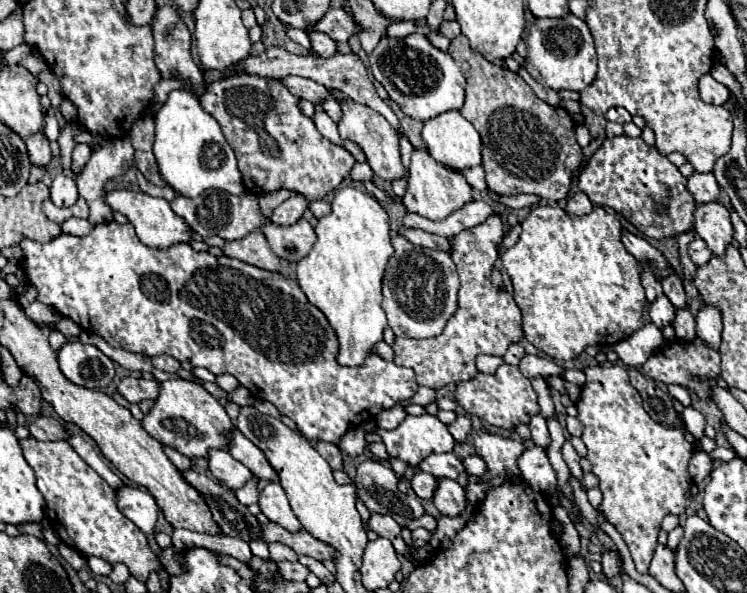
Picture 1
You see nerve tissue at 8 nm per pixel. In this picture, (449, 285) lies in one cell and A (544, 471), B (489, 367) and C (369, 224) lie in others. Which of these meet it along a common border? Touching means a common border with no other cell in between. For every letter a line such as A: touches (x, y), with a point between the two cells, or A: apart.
A: apart
B: apart
C: touches (383, 277)

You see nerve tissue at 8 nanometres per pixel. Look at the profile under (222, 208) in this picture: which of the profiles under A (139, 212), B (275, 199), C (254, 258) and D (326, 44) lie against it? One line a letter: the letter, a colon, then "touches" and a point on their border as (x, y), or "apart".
A: touches (179, 216)
B: touches (259, 208)
C: touches (243, 237)
D: apart

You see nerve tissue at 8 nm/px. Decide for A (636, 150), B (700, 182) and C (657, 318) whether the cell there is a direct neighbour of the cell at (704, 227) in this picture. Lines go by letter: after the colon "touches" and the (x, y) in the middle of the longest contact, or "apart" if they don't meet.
A: touches (693, 217)
B: touches (706, 202)
C: apart

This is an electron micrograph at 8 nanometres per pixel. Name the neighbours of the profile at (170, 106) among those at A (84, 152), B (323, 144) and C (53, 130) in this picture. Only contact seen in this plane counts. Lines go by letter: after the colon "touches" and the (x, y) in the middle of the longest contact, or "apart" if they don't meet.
A: apart
B: touches (225, 140)
C: apart

